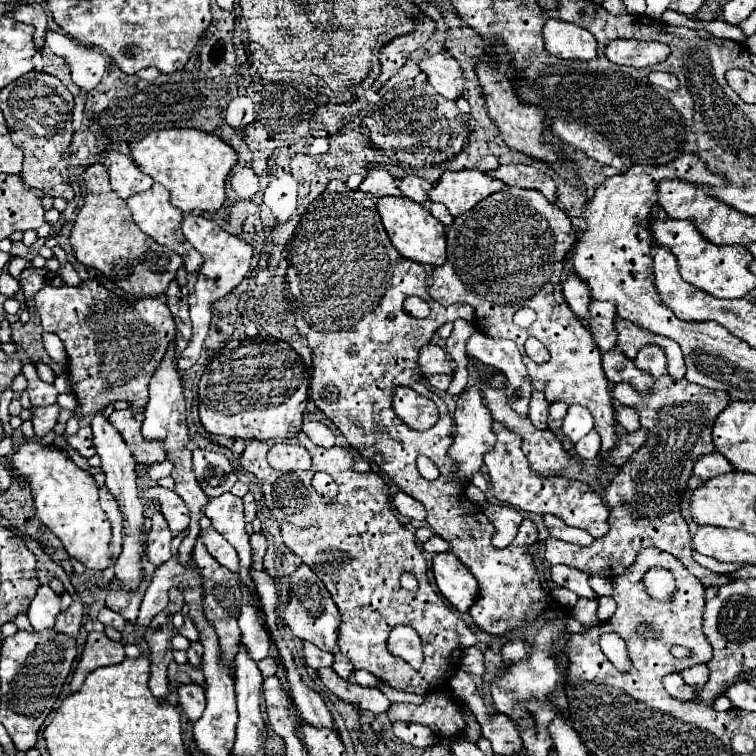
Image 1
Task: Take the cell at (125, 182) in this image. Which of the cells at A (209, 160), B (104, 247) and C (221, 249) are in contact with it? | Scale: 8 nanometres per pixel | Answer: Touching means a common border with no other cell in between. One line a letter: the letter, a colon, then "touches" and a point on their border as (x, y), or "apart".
A: touches (140, 170)
B: touches (111, 185)
C: apart

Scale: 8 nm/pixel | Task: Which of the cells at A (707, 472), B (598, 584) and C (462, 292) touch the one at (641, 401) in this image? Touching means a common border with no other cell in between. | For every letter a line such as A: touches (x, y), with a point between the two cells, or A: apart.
A: touches (699, 457)
B: touches (602, 575)
C: touches (631, 384)

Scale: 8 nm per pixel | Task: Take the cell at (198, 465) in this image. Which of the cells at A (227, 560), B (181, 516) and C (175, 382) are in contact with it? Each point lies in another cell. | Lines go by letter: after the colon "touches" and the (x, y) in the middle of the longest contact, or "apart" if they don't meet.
A: apart
B: apart
C: touches (195, 475)

